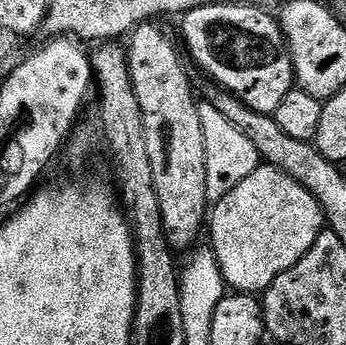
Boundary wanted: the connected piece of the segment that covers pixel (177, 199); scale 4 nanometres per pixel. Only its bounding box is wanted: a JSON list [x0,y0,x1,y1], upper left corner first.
[126,21,209,242]

